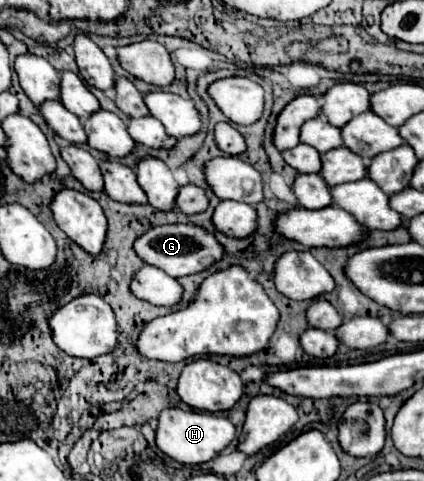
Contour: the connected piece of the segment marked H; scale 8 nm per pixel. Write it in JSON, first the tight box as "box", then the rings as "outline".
{"box":[156,408,236,464],"outline":[[[166,408],[160,412],[158,428],[156,428],[156,446],[170,458],[174,458],[180,464],[202,464],[212,460],[220,450],[224,450],[236,434],[234,424],[228,422],[228,418],[222,418],[222,414],[208,414],[208,412],[184,412],[180,408]]]}

